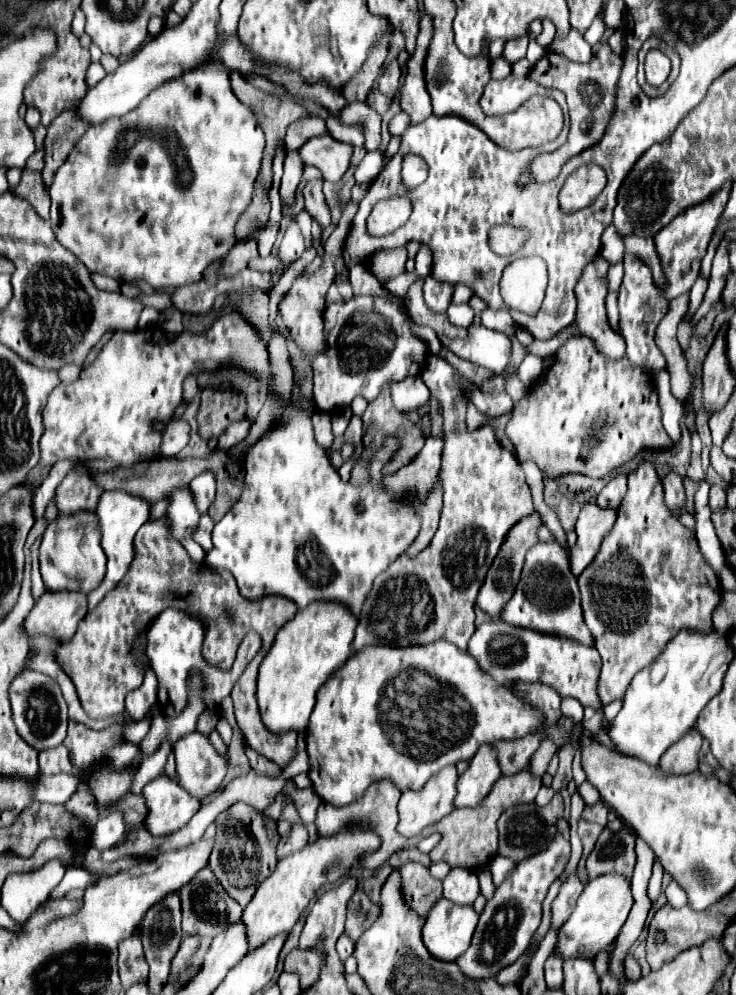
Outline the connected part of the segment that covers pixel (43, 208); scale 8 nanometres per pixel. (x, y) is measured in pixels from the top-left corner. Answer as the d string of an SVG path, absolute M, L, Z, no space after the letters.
M37 150L33 156L29 156L27 166L23 168L21 174L21 182L13 190L13 194L27 200L41 218L49 220L49 194L45 192L41 180L41 168L43 168L43 150Z

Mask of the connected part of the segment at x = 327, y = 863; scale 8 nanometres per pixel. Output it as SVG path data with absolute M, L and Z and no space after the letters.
M361 826L361 830L349 828L331 838L317 838L313 844L307 844L305 850L279 860L275 872L257 888L255 896L243 910L249 952L263 946L277 934L291 932L303 910L315 898L315 892L321 888L321 884L337 880L347 868L351 868L357 862L357 856L361 852L371 852L373 848L377 848L377 844L377 836L367 826Z

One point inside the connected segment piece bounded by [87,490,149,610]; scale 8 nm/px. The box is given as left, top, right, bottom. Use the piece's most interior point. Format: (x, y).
(120, 515)

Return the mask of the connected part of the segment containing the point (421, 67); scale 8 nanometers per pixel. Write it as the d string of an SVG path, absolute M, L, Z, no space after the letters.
M425 14L419 22L419 36L415 52L407 62L405 84L401 86L401 108L411 116L411 124L427 120L431 112L431 96L425 88L425 54L433 38L433 20Z

